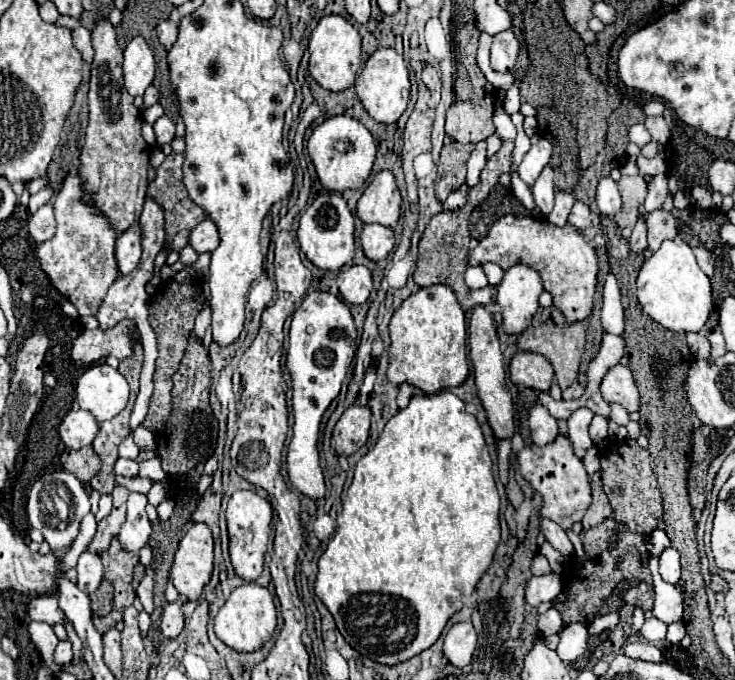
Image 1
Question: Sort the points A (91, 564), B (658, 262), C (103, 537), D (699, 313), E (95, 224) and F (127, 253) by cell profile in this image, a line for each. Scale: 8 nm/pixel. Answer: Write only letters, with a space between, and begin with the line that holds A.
A
B D
C
E
F

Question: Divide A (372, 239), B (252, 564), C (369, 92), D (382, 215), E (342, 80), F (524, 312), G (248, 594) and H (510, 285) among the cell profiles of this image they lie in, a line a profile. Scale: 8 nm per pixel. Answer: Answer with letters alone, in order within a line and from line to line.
A
B
C
D
E
F H
G

